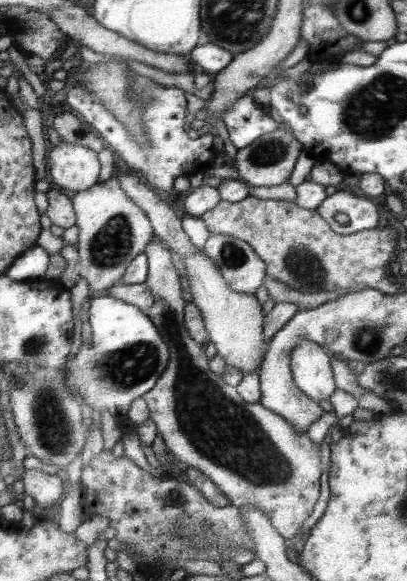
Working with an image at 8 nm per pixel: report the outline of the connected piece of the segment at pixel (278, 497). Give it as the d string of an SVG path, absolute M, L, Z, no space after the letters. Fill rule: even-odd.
M154 235L143 252L147 255L148 269L145 286L153 295L152 307L148 315L159 328L163 339L170 345L171 361L155 386L143 395L150 417L156 424L157 433L164 440L166 449L176 459L183 460L188 467L202 472L220 492L227 497L229 505L237 508L253 505L265 513L278 533L286 539L298 535L304 521L310 517L318 497L320 497L320 477L322 463L318 457L318 445L312 443L307 433L296 431L282 416L269 411L260 403L247 403L238 392L238 387L229 386L222 375L210 368L205 346L192 339L191 332L184 327L184 297L180 287L180 275L172 267L172 255L165 248L165 242Z

